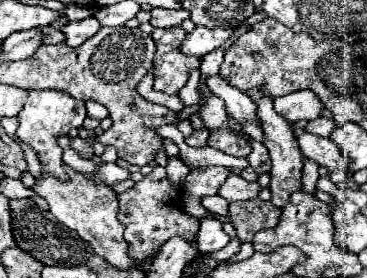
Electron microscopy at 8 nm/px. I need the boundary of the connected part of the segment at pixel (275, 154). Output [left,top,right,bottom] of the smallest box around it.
[246,87,302,207]

